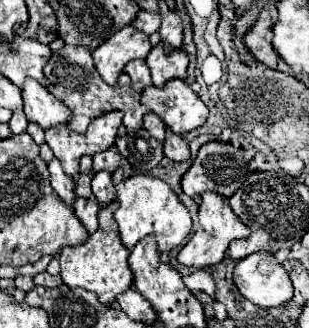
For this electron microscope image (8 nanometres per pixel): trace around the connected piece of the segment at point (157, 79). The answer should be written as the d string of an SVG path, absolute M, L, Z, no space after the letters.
M156 45L150 55L146 57L146 65L152 71L152 81L156 87L164 87L170 79L186 79L188 55L180 49L172 55L166 55L164 45Z

